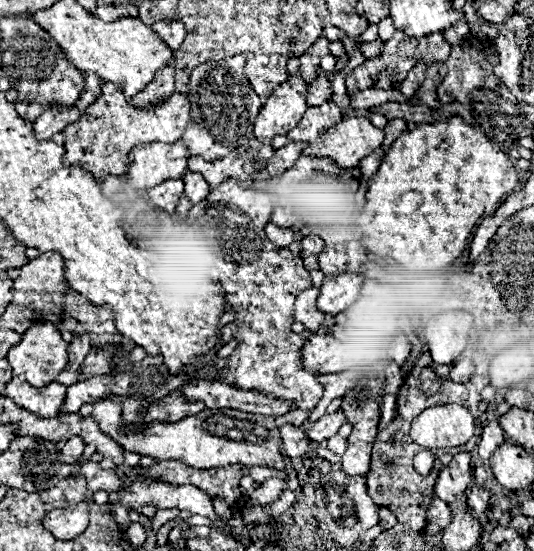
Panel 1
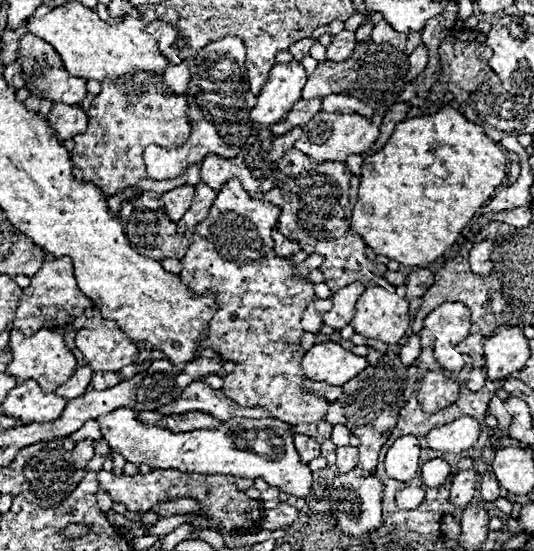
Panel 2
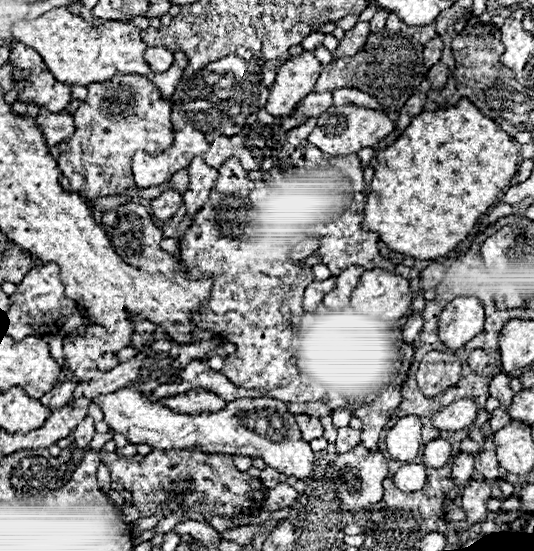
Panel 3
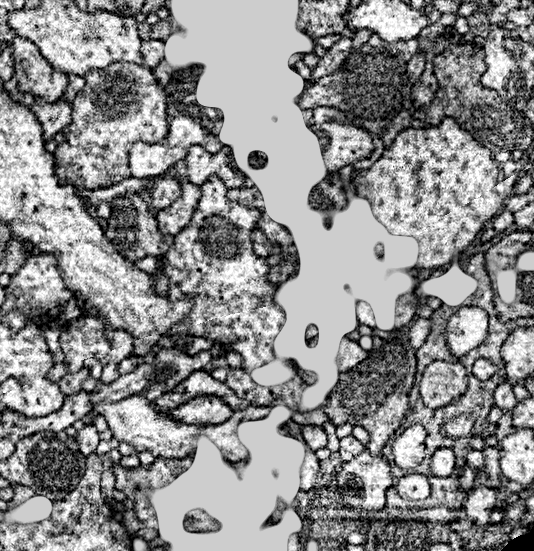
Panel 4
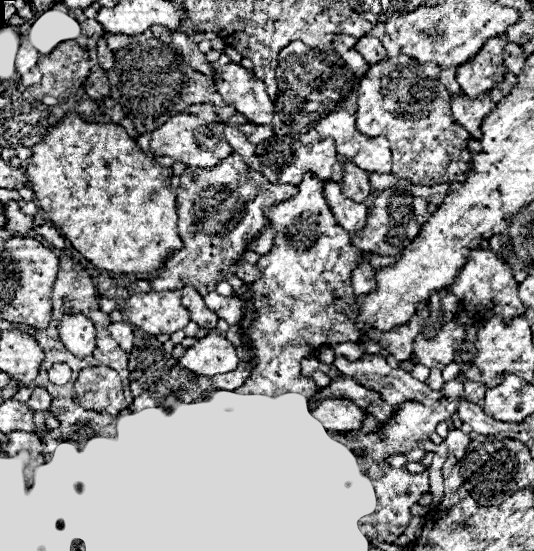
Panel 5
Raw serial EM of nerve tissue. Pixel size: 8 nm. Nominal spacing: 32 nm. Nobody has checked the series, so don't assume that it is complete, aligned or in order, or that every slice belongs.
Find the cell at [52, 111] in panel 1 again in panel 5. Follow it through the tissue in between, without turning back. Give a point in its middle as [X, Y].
[467, 112]

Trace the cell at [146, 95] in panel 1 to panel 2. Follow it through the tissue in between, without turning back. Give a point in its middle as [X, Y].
[177, 78]

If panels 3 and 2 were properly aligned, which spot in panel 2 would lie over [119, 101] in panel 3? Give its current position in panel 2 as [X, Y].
[133, 94]

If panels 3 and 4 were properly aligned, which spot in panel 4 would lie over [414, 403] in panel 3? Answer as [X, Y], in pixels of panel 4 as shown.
[418, 413]

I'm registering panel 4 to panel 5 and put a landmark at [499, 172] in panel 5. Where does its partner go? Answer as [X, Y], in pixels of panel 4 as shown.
[23, 176]

